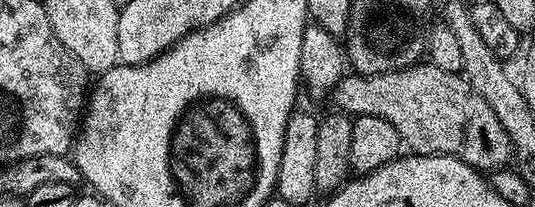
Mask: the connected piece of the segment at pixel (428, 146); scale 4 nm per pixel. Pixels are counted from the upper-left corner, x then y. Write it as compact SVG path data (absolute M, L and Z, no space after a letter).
M421 61L414 67L403 67L401 71L377 75L345 74L344 78L336 82L330 99L349 117L369 115L382 117L382 121L390 121L390 125L398 129L401 144L409 152L418 155L449 155L468 163L481 173L507 168L513 162L512 141L501 121L494 115L493 109L471 87L463 74L438 69L431 61Z

